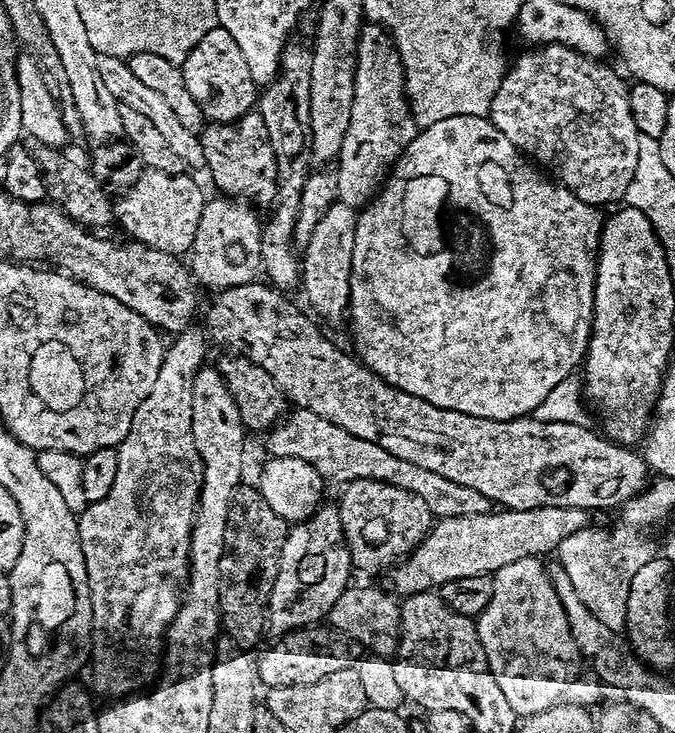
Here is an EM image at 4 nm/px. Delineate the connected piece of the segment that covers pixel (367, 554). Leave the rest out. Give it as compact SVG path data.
M350 480L347 481L344 493L338 499L340 521L344 531L344 544L352 555L352 567L359 572L387 573L393 566L401 563L405 557L411 555L414 549L427 538L432 530L434 517L430 506L418 498L410 490L402 490L393 484L381 480Z

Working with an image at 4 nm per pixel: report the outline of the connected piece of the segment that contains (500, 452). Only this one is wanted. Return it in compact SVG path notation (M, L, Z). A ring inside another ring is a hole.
M267 283L234 286L212 298L203 324L211 343L213 340L216 344L225 344L233 348L233 353L266 370L266 374L274 378L278 390L282 390L285 401L310 410L310 414L318 414L318 418L326 418L326 422L334 422L334 426L342 426L342 430L354 434L354 438L366 438L366 442L382 446L382 450L394 454L394 458L402 458L402 462L414 462L414 466L422 466L422 470L431 470L433 474L442 474L442 478L458 482L458 486L478 490L478 494L485 496L493 505L514 511L538 507L616 510L622 502L642 492L648 485L650 469L643 455L635 447L605 438L599 431L591 432L587 423L546 422L532 414L513 420L478 418L474 414L439 408L390 386L375 372L365 368L355 355L347 356L330 337L323 336L319 328L321 325L303 307L300 309L298 305L291 304L285 293Z

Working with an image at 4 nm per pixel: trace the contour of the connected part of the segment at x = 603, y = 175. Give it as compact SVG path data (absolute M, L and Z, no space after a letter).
M541 44L531 50L533 52L518 57L513 64L511 61L505 71L494 94L490 113L492 124L498 126L498 130L506 134L506 138L510 138L510 142L525 157L533 161L536 159L535 163L541 169L549 168L553 172L551 175L563 187L582 198L582 202L601 206L611 200L623 201L630 178L634 178L634 169L638 166L642 139L631 114L629 81L624 81L599 59L584 56L564 44Z

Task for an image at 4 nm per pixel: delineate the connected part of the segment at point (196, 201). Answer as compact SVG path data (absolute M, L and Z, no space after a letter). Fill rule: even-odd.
M144 171L135 186L115 201L115 223L121 224L129 232L127 235L139 244L171 256L188 254L197 233L206 195L190 177L184 175Z

